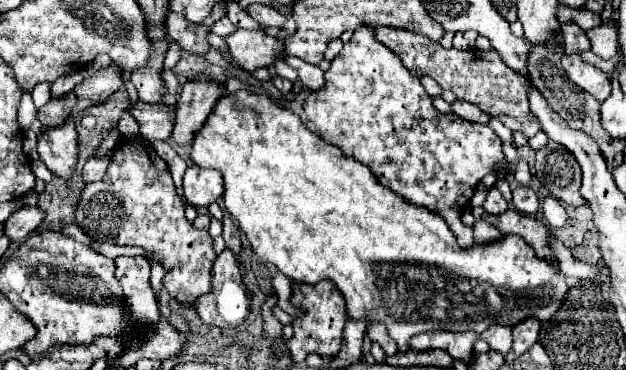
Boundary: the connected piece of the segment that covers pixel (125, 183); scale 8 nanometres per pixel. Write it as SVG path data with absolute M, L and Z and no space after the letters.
M141 137L119 143L113 149L113 159L103 181L89 183L83 189L77 205L77 225L95 241L143 247L151 261L159 261L169 269L163 277L169 295L189 307L193 307L195 297L211 289L211 265L215 261L213 239L207 229L199 231L185 219L185 205L175 193L165 161Z

